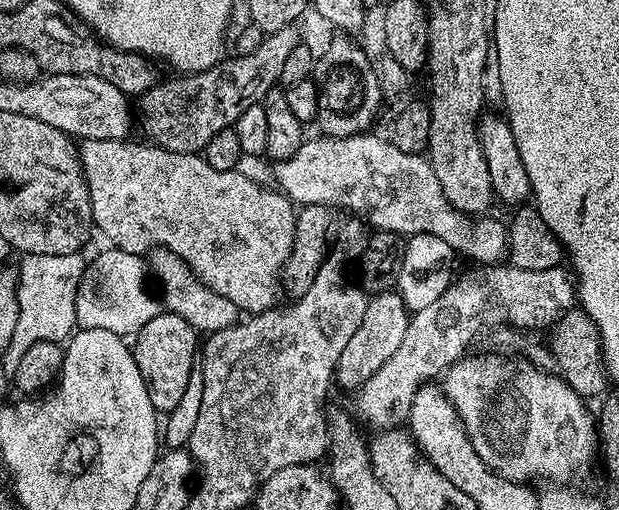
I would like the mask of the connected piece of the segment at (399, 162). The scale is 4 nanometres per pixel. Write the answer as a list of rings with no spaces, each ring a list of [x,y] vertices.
[[[372,134],[305,140],[292,159],[273,166],[279,190],[291,202],[301,206],[348,207],[366,215],[365,220],[383,233],[396,233],[407,238],[418,233],[431,233],[451,245],[455,254],[462,256],[463,253],[482,267],[501,265],[507,260],[510,234],[505,220],[497,221],[491,215],[475,219],[454,209],[425,156],[400,151],[393,140],[386,138],[385,141]]]

